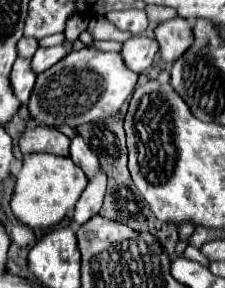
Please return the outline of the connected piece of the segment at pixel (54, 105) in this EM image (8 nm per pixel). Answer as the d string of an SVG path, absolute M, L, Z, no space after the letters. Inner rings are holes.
M83 48L67 54L61 62L57 62L57 66L51 66L37 76L27 108L33 120L45 126L65 124L77 128L85 122L101 122L119 112L121 104L131 96L137 78L139 76L123 64L119 52L97 52L93 48Z

